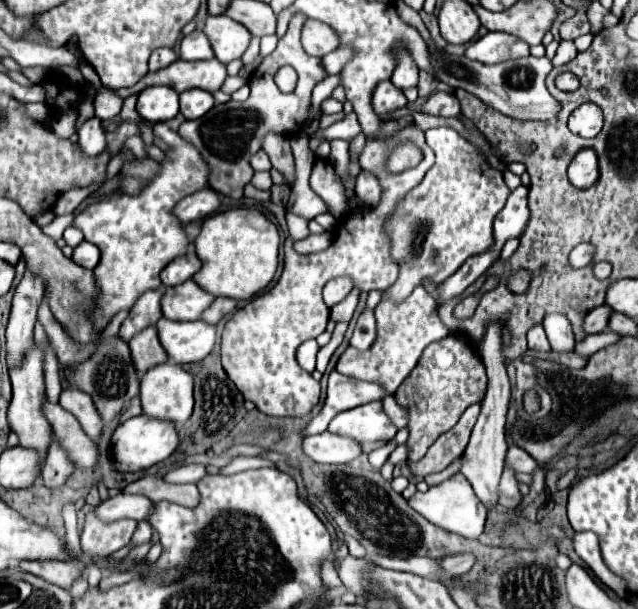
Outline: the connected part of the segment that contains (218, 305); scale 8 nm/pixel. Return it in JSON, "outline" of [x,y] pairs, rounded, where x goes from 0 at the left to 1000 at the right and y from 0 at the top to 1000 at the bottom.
{"outline":[[[337,489],[334,499],[315,516],[315,525],[321,525],[324,532],[340,532],[350,519],[365,512],[368,502],[371,502],[371,496],[362,489]]]}

